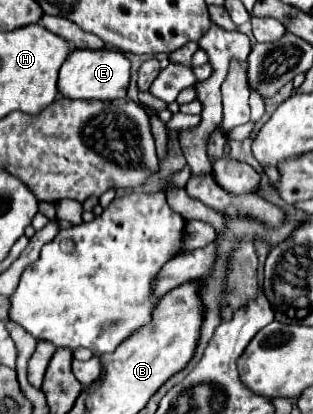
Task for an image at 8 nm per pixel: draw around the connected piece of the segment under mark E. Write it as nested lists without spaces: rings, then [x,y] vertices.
[[[74,49],[66,57],[66,63],[60,67],[58,91],[68,99],[98,99],[112,101],[126,97],[130,81],[130,61],[116,49]]]

